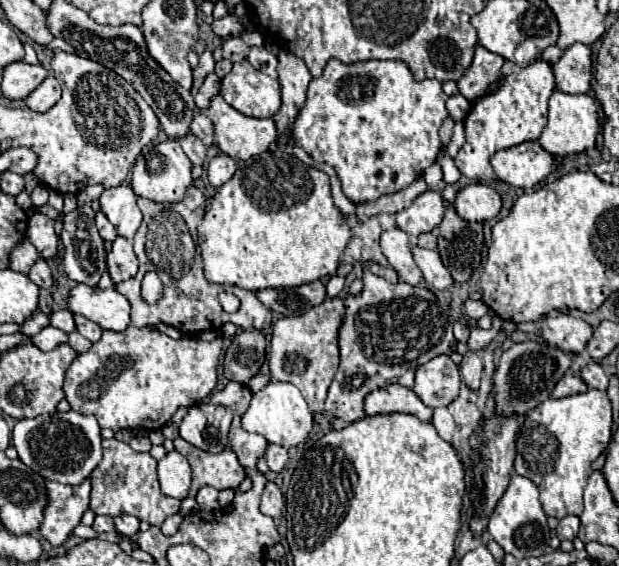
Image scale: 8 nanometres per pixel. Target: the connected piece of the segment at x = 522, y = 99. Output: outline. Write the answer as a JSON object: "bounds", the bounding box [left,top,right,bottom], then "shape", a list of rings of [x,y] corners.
{"bounds":[455,60,555,180],"shape":[[[505,60],[501,68],[501,86],[477,98],[467,114],[465,122],[465,144],[461,146],[455,166],[469,180],[499,180],[491,168],[491,156],[497,150],[517,146],[527,140],[537,140],[547,126],[547,100],[555,92],[555,76],[551,64],[537,60],[531,66],[519,68]]]}

